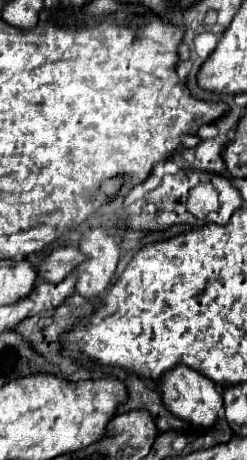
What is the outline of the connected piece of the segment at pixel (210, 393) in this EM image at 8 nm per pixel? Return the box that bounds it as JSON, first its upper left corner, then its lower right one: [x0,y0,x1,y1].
[155,365,223,427]

